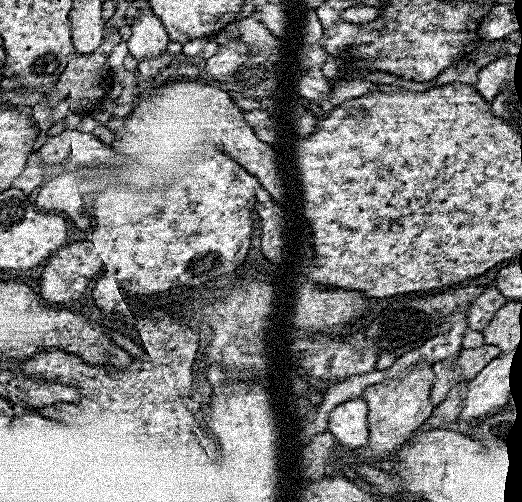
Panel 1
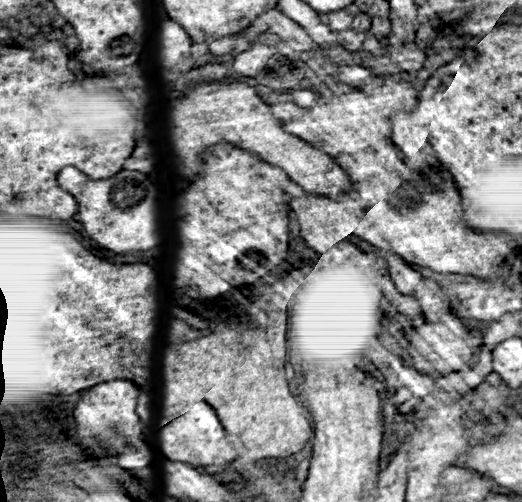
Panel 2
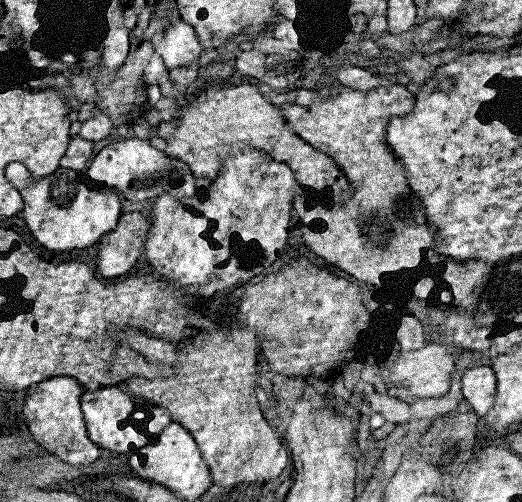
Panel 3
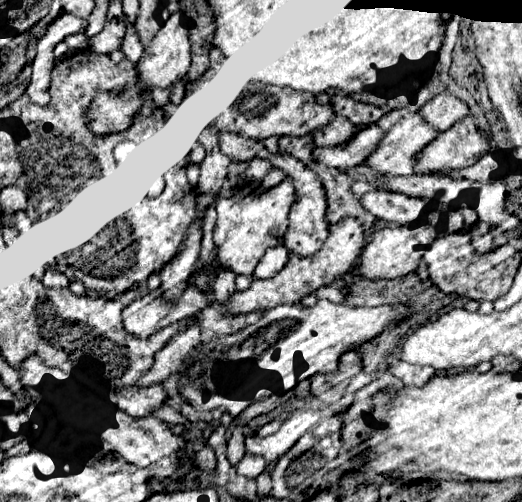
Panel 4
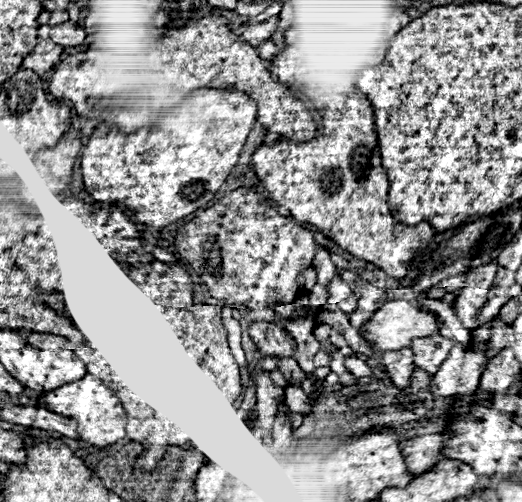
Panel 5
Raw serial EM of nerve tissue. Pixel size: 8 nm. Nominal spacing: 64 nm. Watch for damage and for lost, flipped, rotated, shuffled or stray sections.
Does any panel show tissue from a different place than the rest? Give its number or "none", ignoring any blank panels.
4

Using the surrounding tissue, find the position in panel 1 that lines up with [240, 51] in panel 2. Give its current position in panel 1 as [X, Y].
[210, 55]

